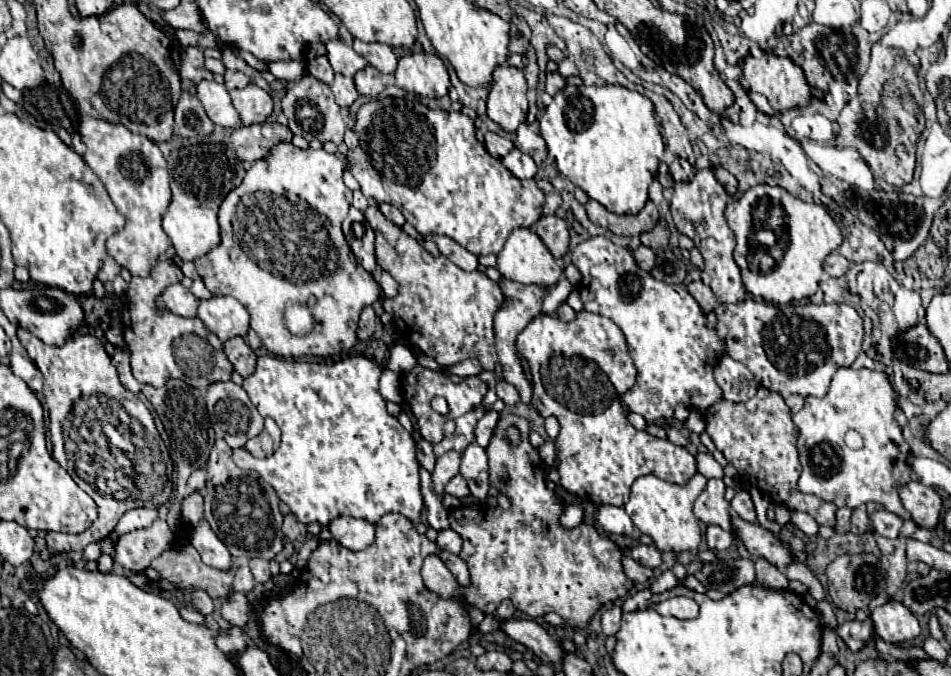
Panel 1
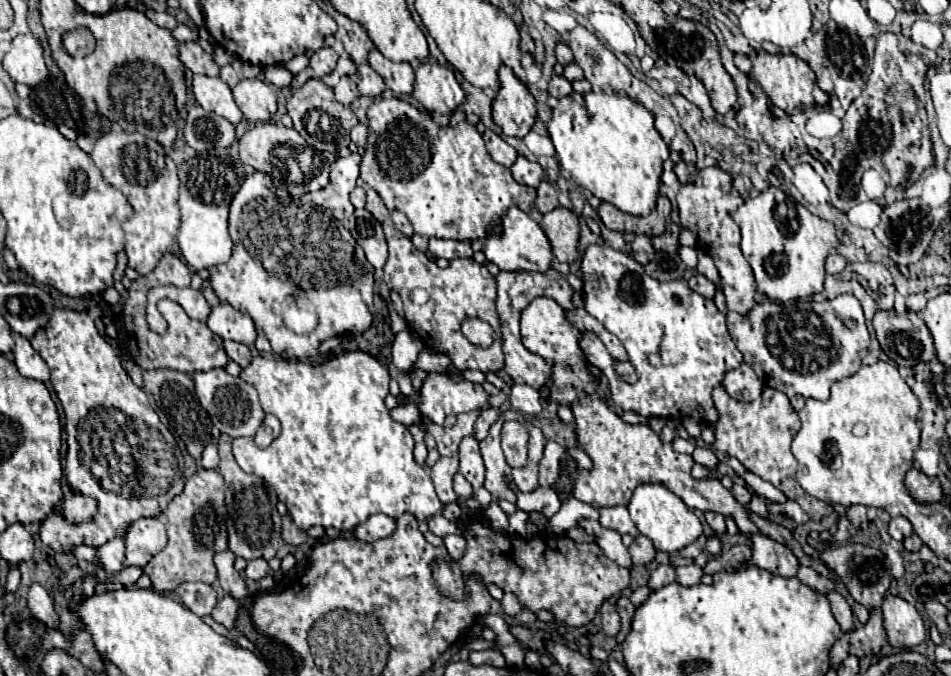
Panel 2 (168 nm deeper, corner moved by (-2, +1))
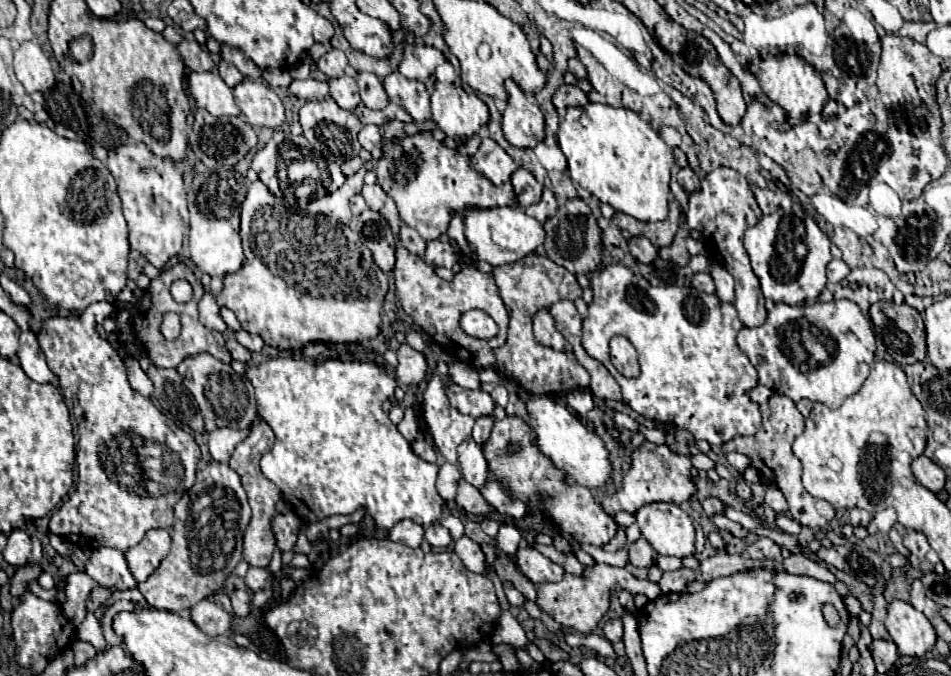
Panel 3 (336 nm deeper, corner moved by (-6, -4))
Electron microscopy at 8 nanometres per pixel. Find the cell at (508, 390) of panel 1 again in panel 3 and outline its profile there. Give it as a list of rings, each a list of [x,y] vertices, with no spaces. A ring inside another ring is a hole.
[[[529,395],[525,405],[529,411],[531,429],[537,433],[539,451],[545,457],[549,457],[555,463],[555,467],[567,473],[569,483],[579,483],[585,487],[601,487],[611,479],[613,469],[607,459],[607,449],[603,447],[603,441],[595,433],[587,431],[575,413],[555,403],[547,395]]]

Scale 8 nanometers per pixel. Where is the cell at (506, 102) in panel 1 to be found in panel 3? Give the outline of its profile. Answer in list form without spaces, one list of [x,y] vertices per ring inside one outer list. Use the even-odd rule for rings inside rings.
[[[513,79],[505,81],[509,93],[507,109],[503,111],[503,135],[513,147],[533,149],[545,137],[543,113],[537,103],[517,87]]]

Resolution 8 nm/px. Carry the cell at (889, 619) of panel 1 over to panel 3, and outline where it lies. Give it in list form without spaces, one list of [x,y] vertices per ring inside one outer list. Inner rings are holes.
[[[891,601],[885,627],[901,655],[923,657],[935,645],[935,629],[929,619],[905,601]]]

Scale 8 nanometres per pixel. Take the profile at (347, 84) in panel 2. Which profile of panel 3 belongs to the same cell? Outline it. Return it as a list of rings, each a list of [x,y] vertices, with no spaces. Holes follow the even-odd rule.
[[[347,75],[337,77],[337,79],[329,79],[329,93],[341,109],[353,111],[361,103],[357,83],[353,77],[347,77]]]

